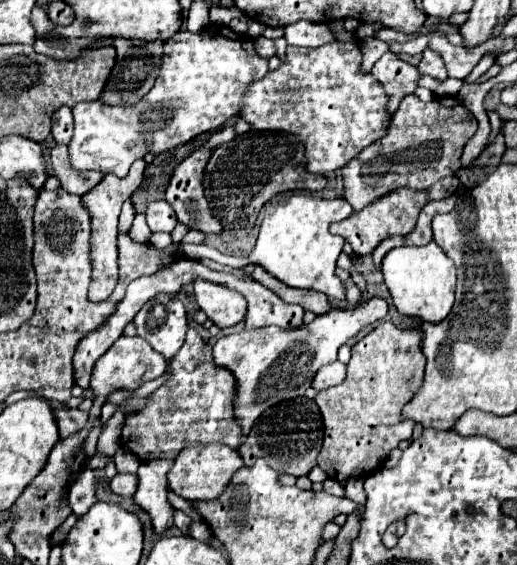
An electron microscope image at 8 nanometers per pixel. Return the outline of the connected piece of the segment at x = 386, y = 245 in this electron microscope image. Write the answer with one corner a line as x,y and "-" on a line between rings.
406,236
389,237
382,241
372,253
373,263
376,268
381,267
383,257
393,248
403,245

